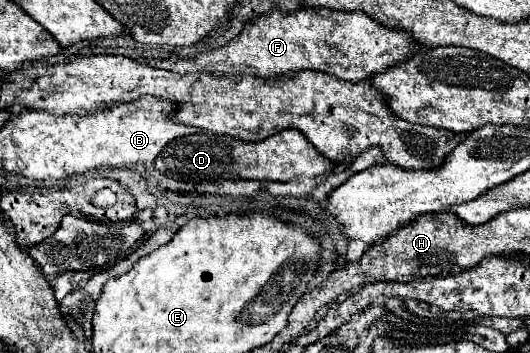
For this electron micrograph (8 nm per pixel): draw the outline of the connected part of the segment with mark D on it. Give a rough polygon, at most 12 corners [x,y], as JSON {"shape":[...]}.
{"shape":[[296,129],[200,133],[154,161],[180,181],[290,181],[334,167]]}

